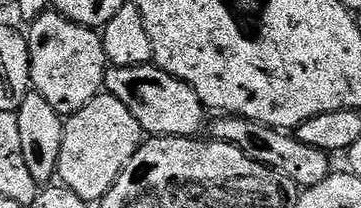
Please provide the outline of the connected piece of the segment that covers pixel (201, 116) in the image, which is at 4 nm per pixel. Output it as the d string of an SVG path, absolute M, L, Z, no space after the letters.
M151 63L136 67L111 67L107 72L105 91L106 94L117 97L117 101L121 101L121 105L125 105L125 109L129 109L133 117L137 117L144 133L151 137L172 135L189 139L198 136L202 132L199 130L202 129L203 122L204 127L208 122L208 108L203 106L201 97L197 97L195 90Z

